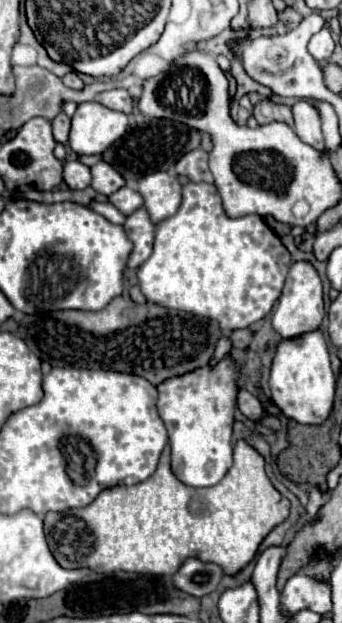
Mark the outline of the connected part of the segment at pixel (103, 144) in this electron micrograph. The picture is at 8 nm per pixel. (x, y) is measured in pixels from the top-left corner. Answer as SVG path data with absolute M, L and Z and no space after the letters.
M83 102L77 106L69 146L75 154L101 154L115 140L119 140L129 124L129 116L117 110L109 110L99 102Z

